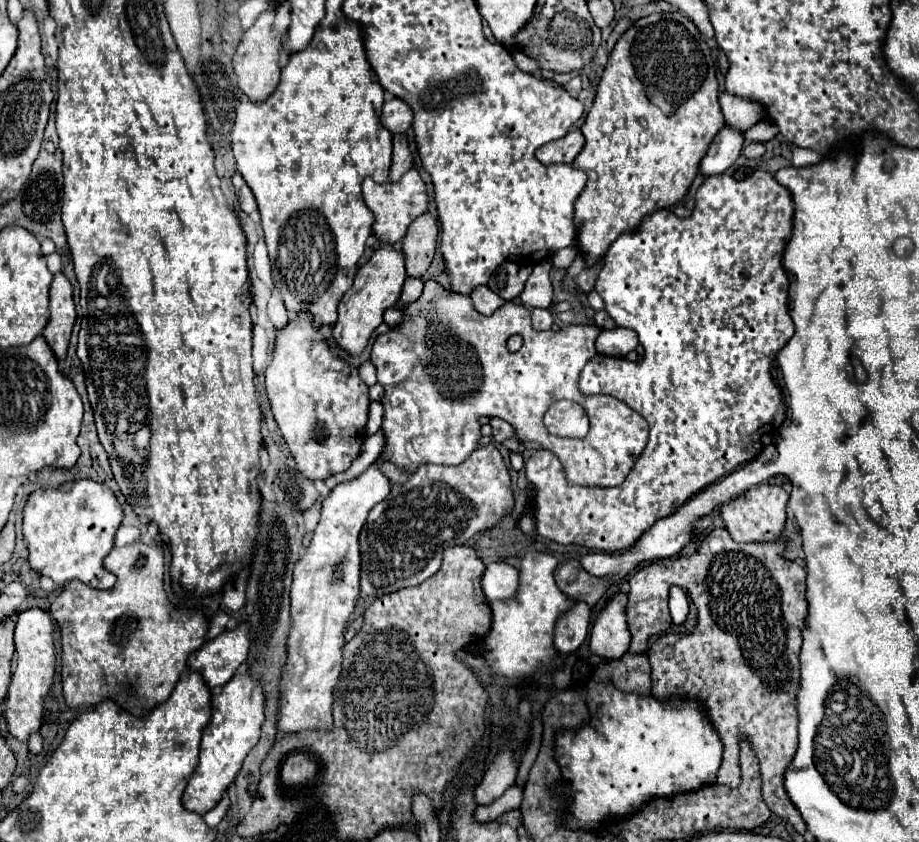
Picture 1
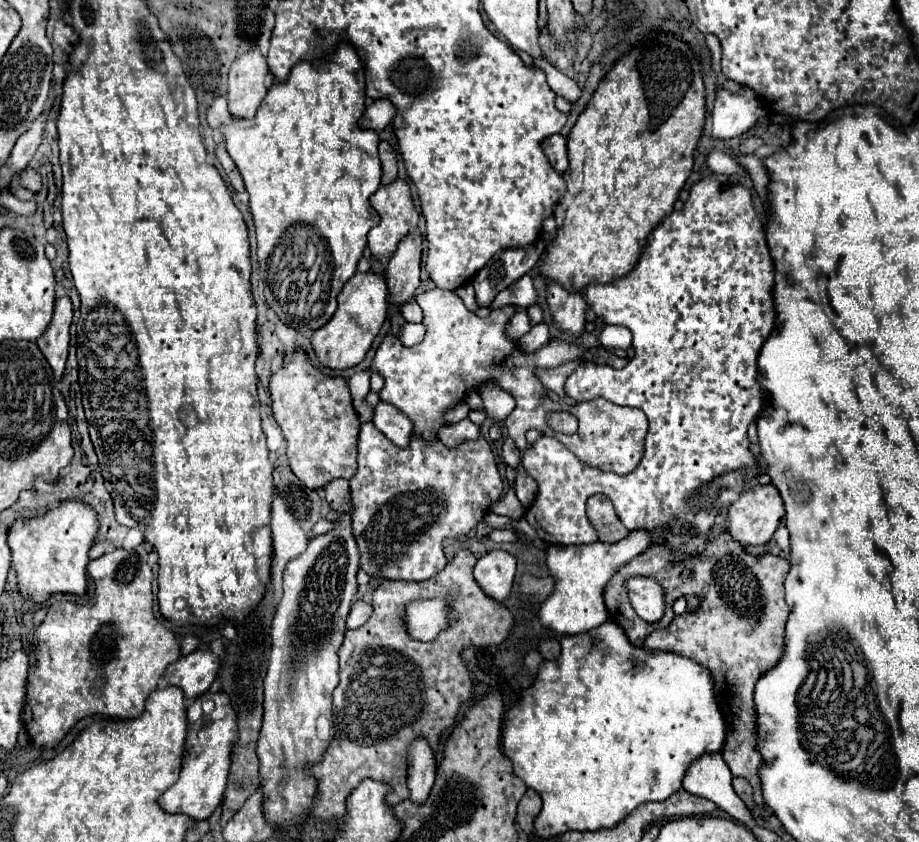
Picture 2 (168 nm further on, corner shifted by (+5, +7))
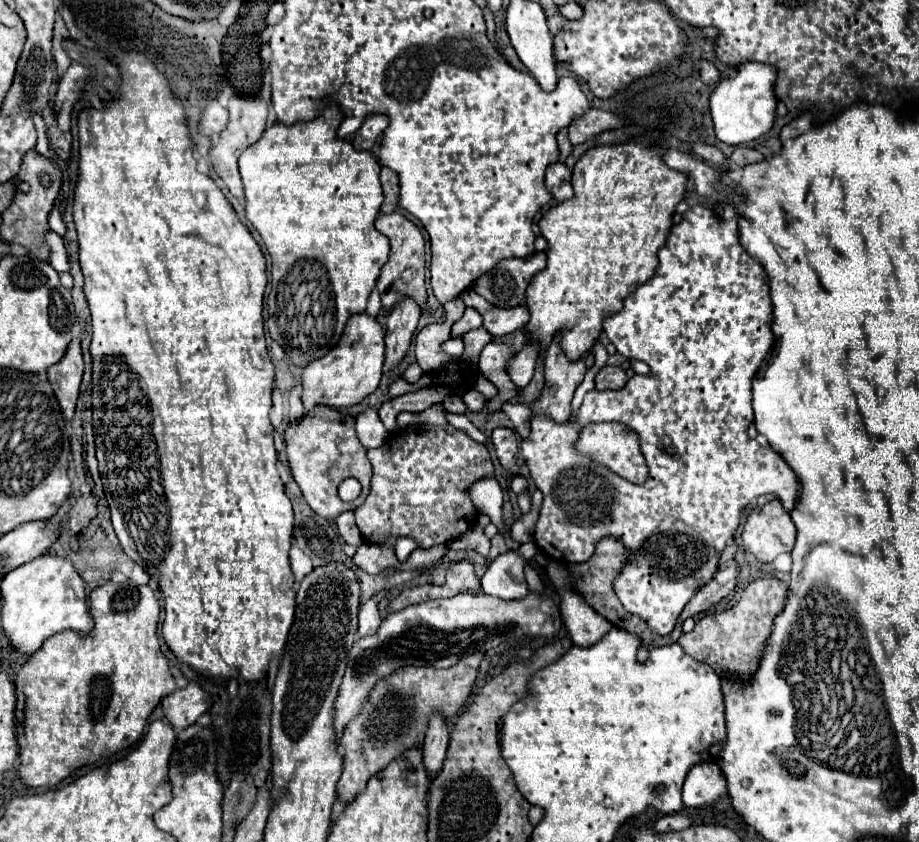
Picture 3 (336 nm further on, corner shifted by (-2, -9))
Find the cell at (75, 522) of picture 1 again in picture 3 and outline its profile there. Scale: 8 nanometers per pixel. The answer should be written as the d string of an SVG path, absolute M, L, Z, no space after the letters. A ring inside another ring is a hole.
M47 554L5 574L1 582L1 626L19 656L35 654L49 636L65 630L73 630L81 638L87 636L93 620L87 610L85 582L75 566L67 558Z

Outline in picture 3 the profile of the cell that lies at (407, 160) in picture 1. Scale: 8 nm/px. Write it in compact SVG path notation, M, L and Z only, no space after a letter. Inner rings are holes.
M381 168L381 184L383 184L383 192L385 192L385 202L381 206L381 212L391 214L397 210L399 176L391 168Z

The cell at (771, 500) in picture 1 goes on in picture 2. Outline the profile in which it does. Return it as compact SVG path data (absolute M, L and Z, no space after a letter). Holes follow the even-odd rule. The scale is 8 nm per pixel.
M754 484L746 488L736 502L730 504L728 508L728 532L732 534L734 540L738 540L744 546L756 546L756 544L766 544L772 540L774 530L780 526L784 518L784 504L780 498L780 492L774 484Z

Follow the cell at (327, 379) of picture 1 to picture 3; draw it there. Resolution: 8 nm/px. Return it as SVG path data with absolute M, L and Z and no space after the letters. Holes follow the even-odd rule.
M317 406L311 412L311 416L307 414L303 420L287 428L285 444L287 444L287 458L289 458L293 478L299 484L307 504L315 514L333 520L341 512L355 510L359 504L363 504L369 492L371 464L367 460L367 450L361 446L355 434L355 420L351 416L343 416L333 408ZM345 478L357 478L363 486L359 498L349 504L337 496L337 488Z

